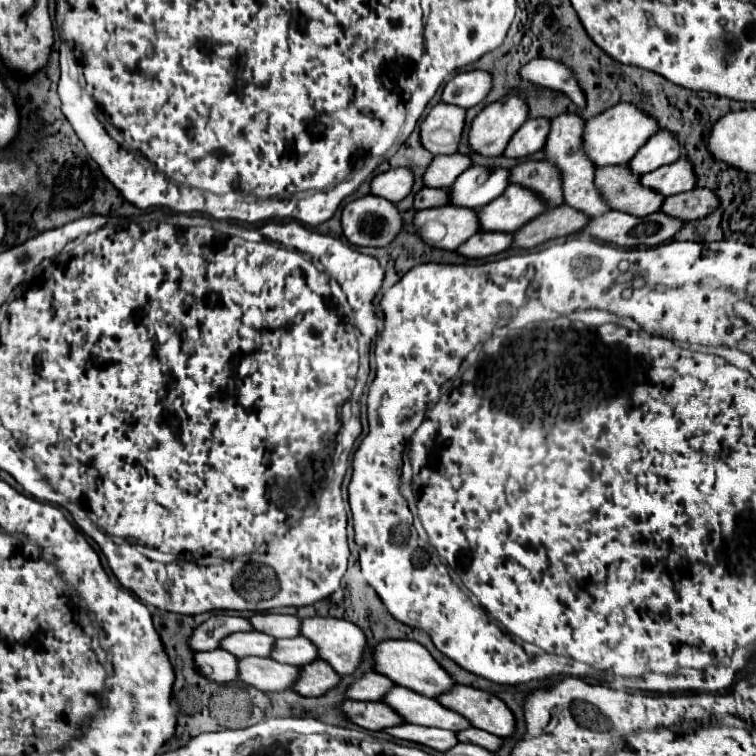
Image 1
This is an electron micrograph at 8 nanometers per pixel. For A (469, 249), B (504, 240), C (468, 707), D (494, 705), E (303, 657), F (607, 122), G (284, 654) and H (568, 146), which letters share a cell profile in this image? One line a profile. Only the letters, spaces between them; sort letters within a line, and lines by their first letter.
A B
C D
E G
F
H

